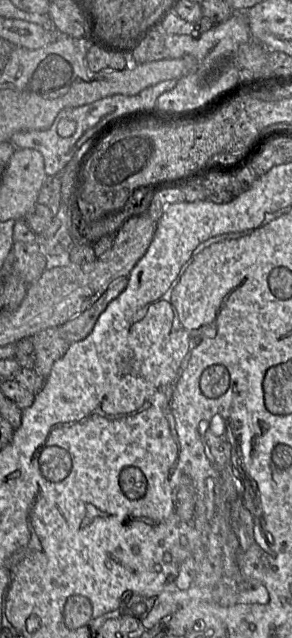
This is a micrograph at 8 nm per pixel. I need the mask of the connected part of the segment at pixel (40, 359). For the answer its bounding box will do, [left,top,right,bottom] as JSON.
[30,326,71,378]

